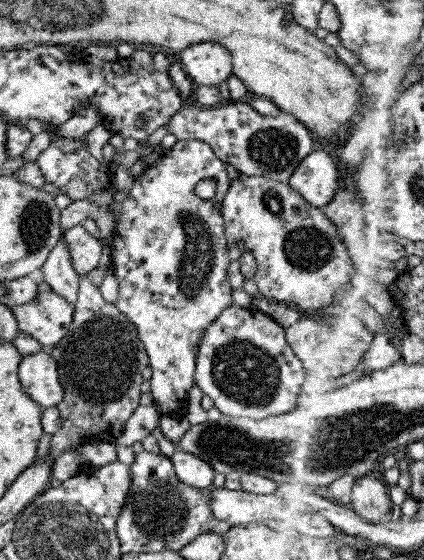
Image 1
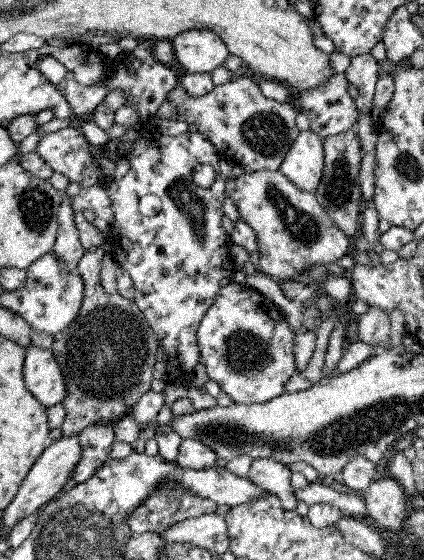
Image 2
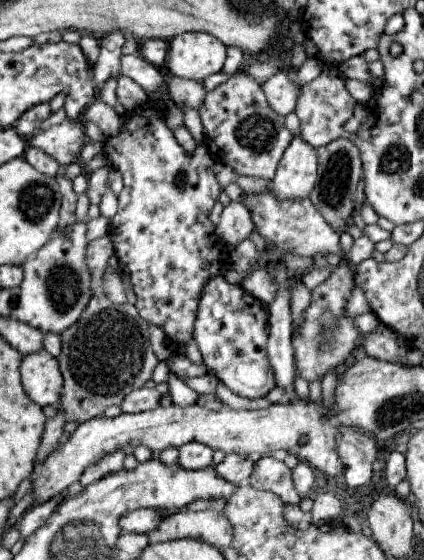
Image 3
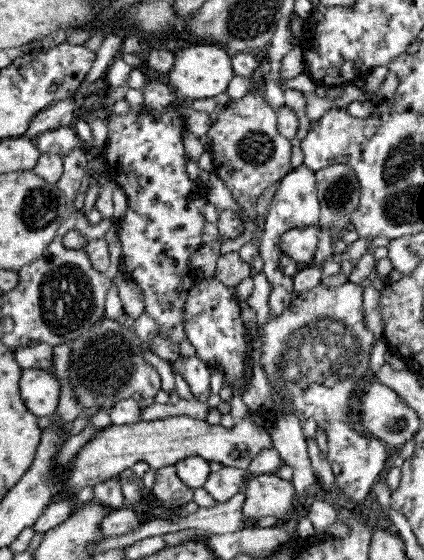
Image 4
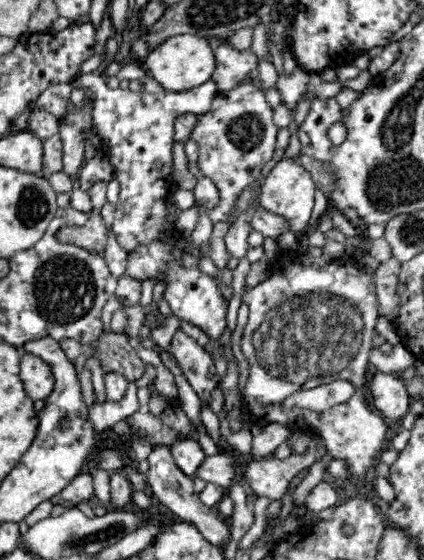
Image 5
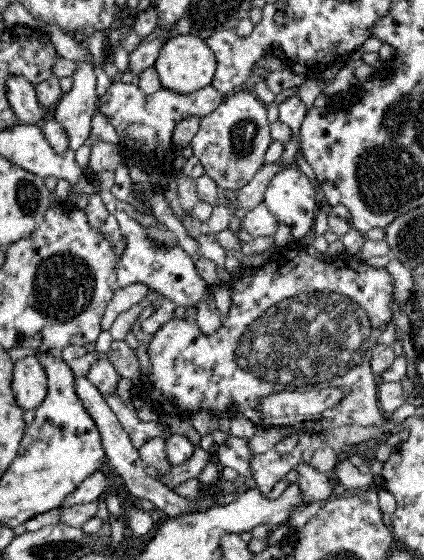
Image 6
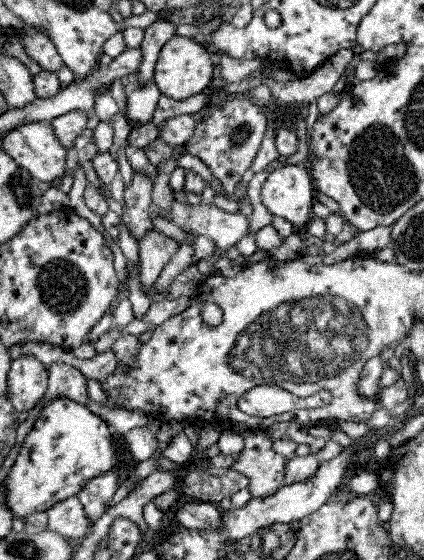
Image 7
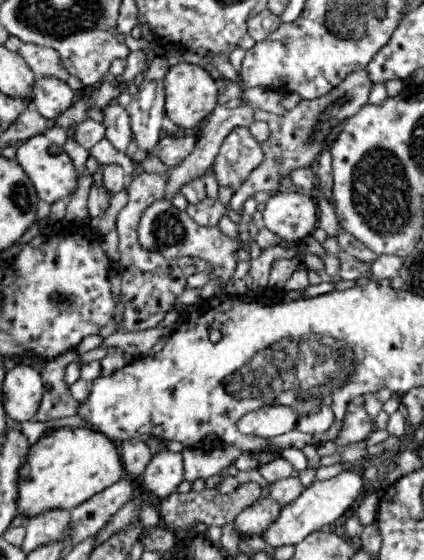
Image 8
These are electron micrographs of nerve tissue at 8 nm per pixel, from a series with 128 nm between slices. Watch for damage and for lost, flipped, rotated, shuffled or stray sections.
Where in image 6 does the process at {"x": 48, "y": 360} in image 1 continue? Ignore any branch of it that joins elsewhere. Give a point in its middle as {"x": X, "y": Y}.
{"x": 30, "y": 383}

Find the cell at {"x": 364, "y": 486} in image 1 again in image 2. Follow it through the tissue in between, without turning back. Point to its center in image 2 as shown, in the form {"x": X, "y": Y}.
{"x": 388, "y": 503}

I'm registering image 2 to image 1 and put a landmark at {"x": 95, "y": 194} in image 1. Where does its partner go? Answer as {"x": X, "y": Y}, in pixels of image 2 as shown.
{"x": 94, "y": 185}

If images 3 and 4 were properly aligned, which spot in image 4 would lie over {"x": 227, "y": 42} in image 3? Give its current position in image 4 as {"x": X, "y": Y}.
{"x": 235, "y": 57}

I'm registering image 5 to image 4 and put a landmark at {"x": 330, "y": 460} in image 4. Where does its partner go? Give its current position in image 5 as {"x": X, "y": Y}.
{"x": 330, "y": 445}

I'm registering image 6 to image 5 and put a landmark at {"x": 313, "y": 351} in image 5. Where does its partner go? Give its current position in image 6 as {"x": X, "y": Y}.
{"x": 317, "y": 352}

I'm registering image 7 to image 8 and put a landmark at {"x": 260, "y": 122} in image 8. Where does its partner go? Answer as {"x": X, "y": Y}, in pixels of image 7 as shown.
{"x": 249, "y": 97}

